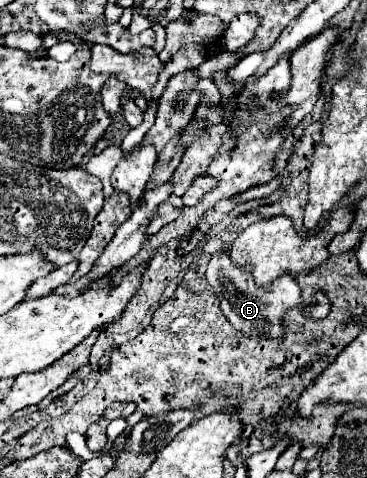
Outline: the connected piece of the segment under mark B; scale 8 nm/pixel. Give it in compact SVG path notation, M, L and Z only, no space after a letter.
M216 252L212 254L208 268L206 268L206 280L214 288L220 308L228 322L238 330L244 332L250 338L276 338L284 334L282 316L284 310L290 310L292 306L300 304L300 286L296 284L296 278L292 274L280 274L278 280L266 286L254 284L250 268L242 268L234 264L228 256L228 252Z

